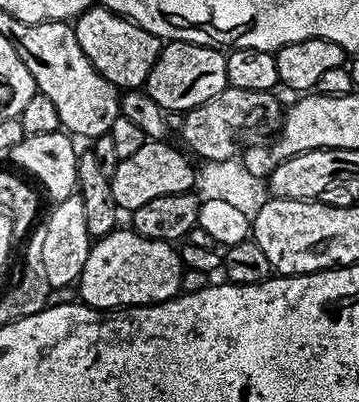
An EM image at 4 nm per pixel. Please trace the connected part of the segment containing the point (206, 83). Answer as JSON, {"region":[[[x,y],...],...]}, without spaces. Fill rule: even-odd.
{"region":[[[167,41],[160,46],[159,56],[149,69],[149,77],[145,90],[164,112],[179,111],[186,113],[192,111],[197,105],[209,101],[209,97],[217,97],[227,88],[226,54],[220,48],[193,45],[192,43],[177,43]]]}

